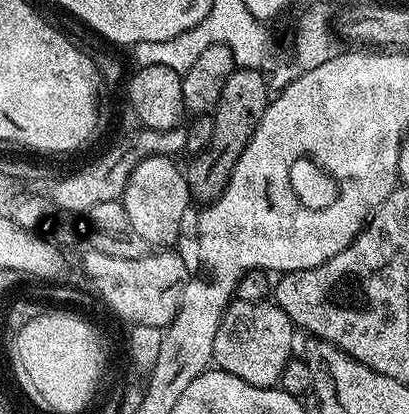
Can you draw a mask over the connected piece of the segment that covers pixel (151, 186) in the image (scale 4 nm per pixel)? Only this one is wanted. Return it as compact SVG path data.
M147 156L130 174L124 188L122 203L130 226L134 226L144 241L156 250L168 250L175 245L172 243L180 236L180 227L190 205L188 177L176 162L167 156Z

